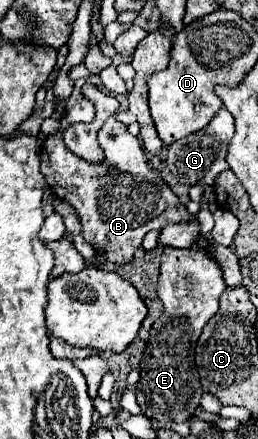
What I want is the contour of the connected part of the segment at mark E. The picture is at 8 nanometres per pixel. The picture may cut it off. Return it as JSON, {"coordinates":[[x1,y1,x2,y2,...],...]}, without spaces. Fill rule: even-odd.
{"coordinates":[[170,247,162,251,158,297,164,303,164,313,152,325,152,335,146,341,146,351,140,361,140,379,134,393,138,405,146,407,146,411,156,409,154,401,160,401,164,423,188,421,200,405,202,387,194,365,194,349,202,327,218,311,218,301,224,289,226,283,222,271,210,253,194,247]]}

